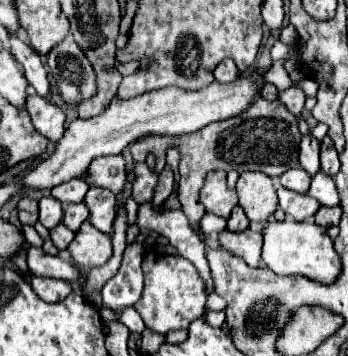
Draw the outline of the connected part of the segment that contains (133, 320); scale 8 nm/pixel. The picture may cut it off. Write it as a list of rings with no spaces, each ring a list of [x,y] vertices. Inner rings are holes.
[[[127,307],[119,313],[118,319],[120,323],[124,323],[132,333],[142,333],[144,331],[144,321],[138,315],[138,311],[134,307]]]

